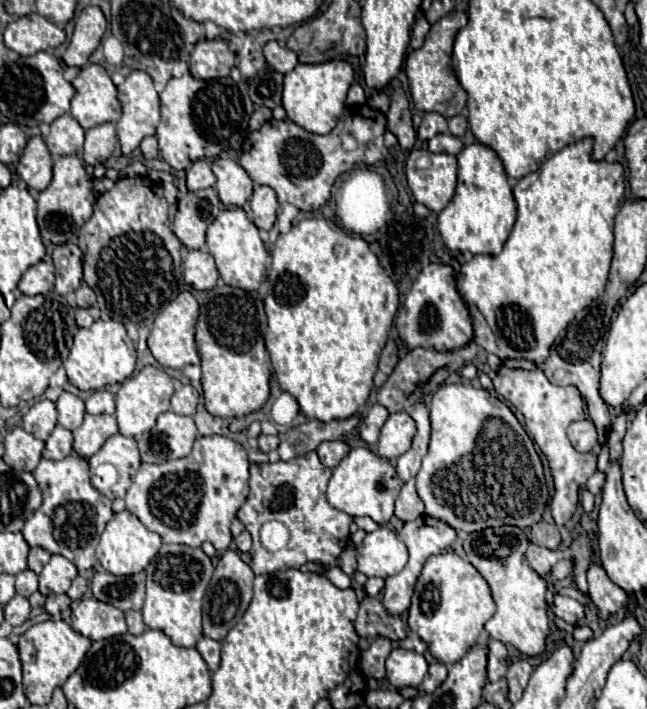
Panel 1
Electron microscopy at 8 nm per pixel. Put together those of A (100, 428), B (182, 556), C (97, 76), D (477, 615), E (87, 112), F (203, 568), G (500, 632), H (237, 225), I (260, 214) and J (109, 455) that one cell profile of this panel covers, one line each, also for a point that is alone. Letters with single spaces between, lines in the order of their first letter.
A
B F
C E
D
G
H
I
J

